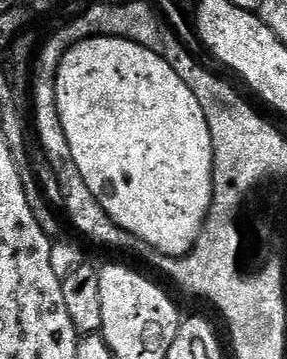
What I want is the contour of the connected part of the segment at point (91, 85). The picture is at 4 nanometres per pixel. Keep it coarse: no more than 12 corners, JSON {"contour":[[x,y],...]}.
{"contour":[[76,43],[72,159],[110,218],[182,257],[214,202],[208,119],[149,44]]}

